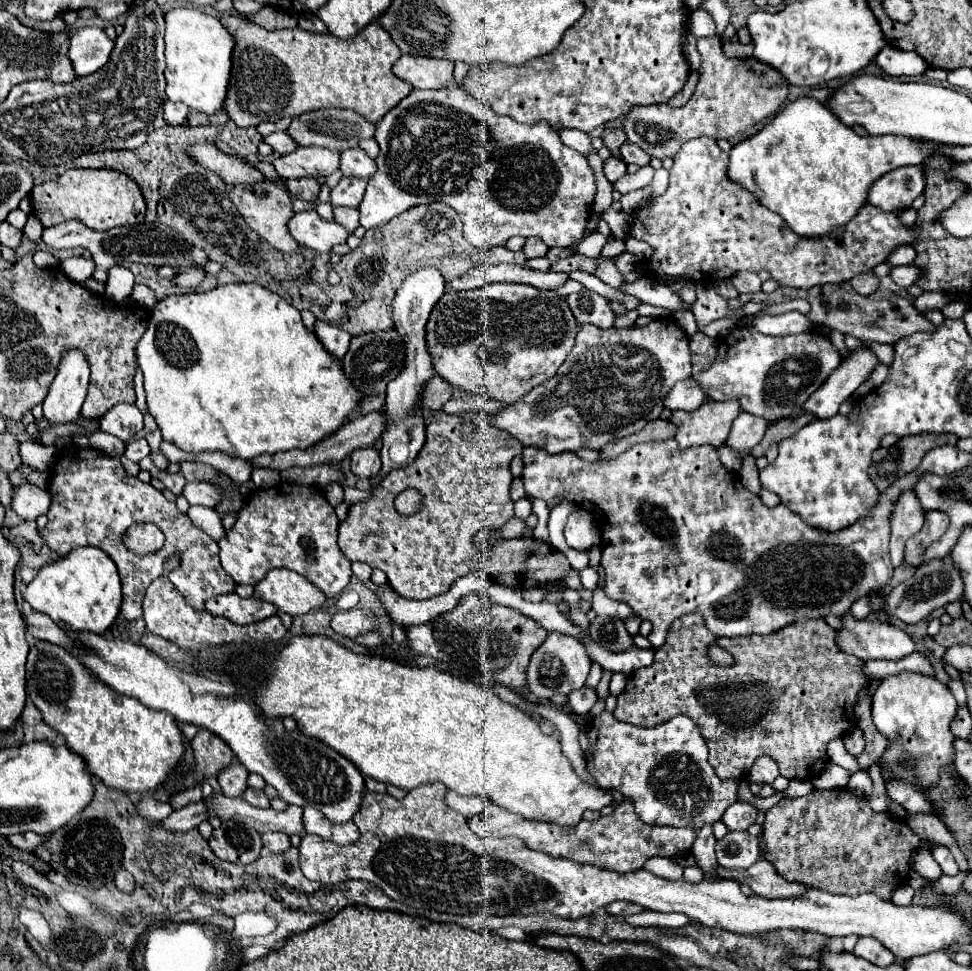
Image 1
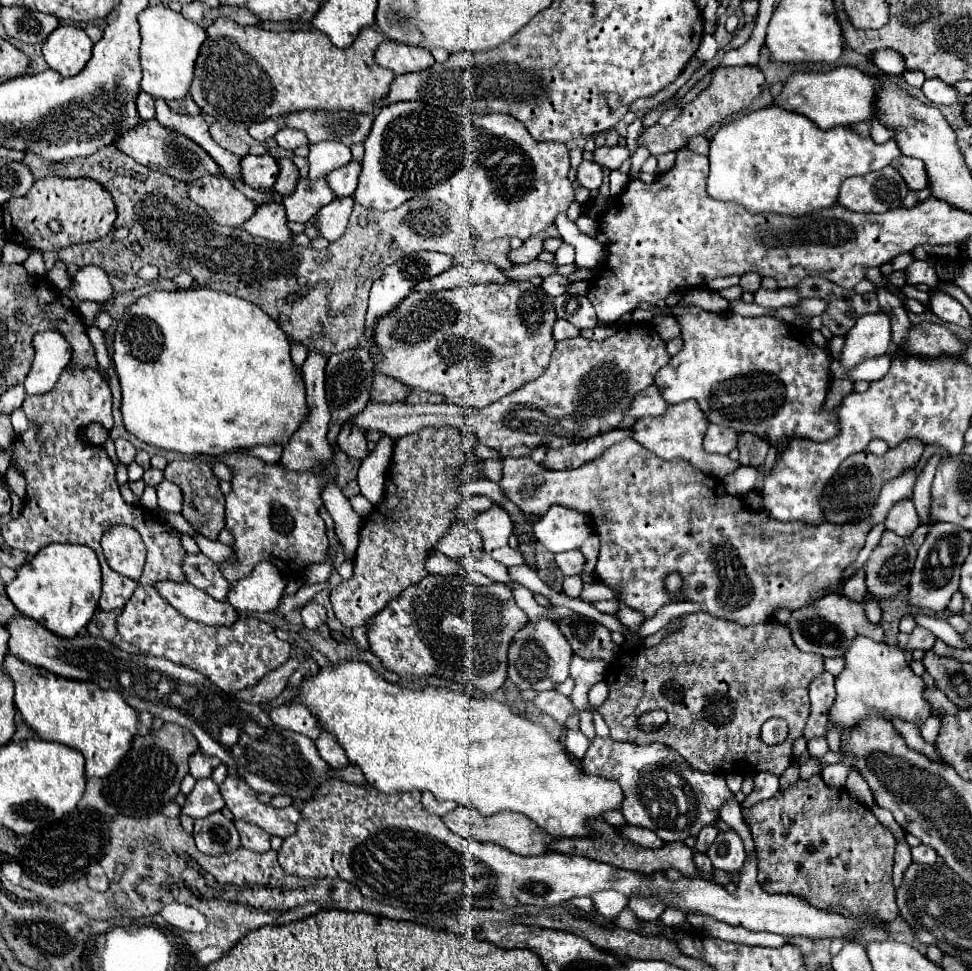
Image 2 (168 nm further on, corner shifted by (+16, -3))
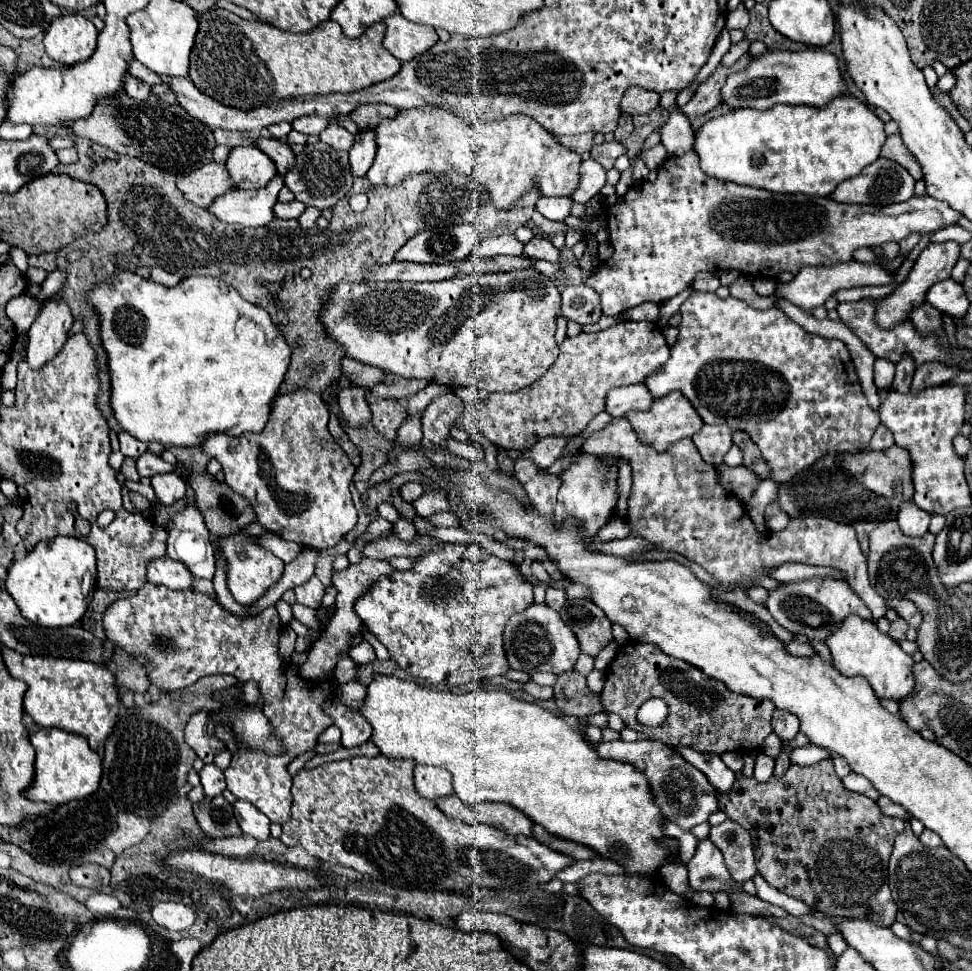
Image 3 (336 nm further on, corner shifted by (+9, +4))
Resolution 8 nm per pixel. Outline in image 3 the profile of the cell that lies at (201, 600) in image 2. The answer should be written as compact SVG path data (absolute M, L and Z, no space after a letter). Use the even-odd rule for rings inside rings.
M165 555L161 559L153 559L147 565L147 581L165 585L169 589L191 589L193 575L187 573L187 567L183 567L183 563Z

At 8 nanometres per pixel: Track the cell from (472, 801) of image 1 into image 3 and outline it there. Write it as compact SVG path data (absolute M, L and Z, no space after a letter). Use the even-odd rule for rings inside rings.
M415 765L415 789L419 791L419 795L423 795L427 799L453 795L451 773L441 767Z

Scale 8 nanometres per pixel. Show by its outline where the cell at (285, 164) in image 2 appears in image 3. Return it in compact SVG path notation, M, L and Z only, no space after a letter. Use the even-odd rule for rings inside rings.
M261 137L255 141L255 147L259 147L263 153L269 153L271 161L277 167L279 175L285 175L293 163L295 163L295 153L291 151L291 147L279 139L271 139L271 137Z

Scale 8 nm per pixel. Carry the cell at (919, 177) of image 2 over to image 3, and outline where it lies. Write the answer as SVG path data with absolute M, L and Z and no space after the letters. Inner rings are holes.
M889 135L885 139L885 145L881 147L881 157L897 161L899 165L903 165L909 171L909 175L913 179L921 179L921 167L917 163L915 155L905 147L905 143L903 143L903 139L899 135Z

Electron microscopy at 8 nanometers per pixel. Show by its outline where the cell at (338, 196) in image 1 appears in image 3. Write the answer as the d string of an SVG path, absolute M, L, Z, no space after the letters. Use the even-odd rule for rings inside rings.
M359 131L355 135L355 143L349 149L349 163L353 169L353 175L365 175L367 169L371 167L373 159L377 153L377 141L375 141L375 131Z

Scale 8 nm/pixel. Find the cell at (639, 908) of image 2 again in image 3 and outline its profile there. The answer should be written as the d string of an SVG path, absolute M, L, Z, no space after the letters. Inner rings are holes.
M701 841L693 859L687 863L689 869L689 885L693 891L709 891L709 893L733 893L743 891L741 883L735 883L729 869L725 867L721 851L709 841Z

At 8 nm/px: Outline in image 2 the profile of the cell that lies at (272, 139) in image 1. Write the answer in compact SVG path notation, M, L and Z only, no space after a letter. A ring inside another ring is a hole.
M288 128L278 130L278 134L274 136L274 140L278 142L278 146L282 146L286 150L296 150L298 146L308 144L306 138L304 138L304 132L300 132L300 130L288 130Z

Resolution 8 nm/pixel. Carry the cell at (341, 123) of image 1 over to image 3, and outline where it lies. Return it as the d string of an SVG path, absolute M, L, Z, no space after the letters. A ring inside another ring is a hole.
M361 105L359 109L355 109L353 113L349 113L347 117L353 119L359 129L375 129L383 119L391 119L397 115L397 109L391 105Z

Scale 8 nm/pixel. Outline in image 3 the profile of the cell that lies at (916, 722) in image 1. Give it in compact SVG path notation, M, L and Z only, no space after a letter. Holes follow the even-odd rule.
M849 615L843 619L843 623L839 625L839 629L829 635L825 639L825 645L831 651L831 659L833 665L843 671L843 675L847 677L855 677L855 675L863 675L869 685L873 687L877 697L891 697L895 701L903 699L905 695L909 695L915 687L915 679L913 679L913 659L911 655L907 655L897 641L893 641L889 635L883 635L871 621L865 621L857 615Z

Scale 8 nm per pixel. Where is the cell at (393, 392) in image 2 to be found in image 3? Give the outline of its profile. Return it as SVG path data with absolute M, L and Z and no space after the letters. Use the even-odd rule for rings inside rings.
M351 357L341 359L341 371L351 383L361 385L365 389L379 383L381 377L385 377L385 371L381 371L377 367L371 367L371 365L365 365L365 363L359 363L359 361L351 359Z

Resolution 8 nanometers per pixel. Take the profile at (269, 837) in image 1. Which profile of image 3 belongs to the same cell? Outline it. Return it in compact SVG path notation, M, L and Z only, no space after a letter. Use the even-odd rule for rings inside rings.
M237 799L235 805L233 805L233 809L235 809L237 823L239 823L239 827L241 827L241 831L245 835L251 835L251 837L255 837L259 841L263 841L263 839L269 837L269 823L271 821L255 805Z

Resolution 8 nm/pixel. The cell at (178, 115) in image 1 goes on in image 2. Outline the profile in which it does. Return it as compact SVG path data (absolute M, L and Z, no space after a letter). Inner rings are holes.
M140 94L138 96L138 114L140 114L140 118L144 118L144 120L152 120L152 118L156 118L156 110L154 110L154 98L152 96L148 96L148 94Z

